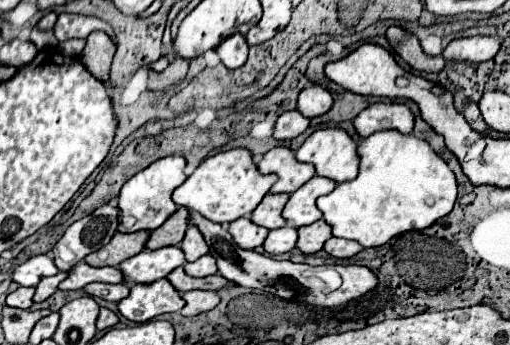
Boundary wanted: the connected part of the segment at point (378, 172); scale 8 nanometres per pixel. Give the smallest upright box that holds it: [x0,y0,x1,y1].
[317,131,457,247]

